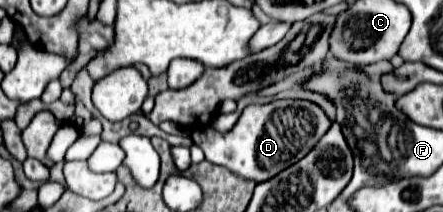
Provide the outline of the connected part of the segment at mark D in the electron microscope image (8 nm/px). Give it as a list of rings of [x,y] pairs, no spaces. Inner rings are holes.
[[[273,100],[263,106],[245,106],[237,124],[227,134],[219,134],[211,126],[205,126],[195,130],[191,138],[203,150],[205,160],[227,166],[231,172],[243,174],[253,182],[263,182],[307,156],[331,124],[329,116],[313,102]]]

